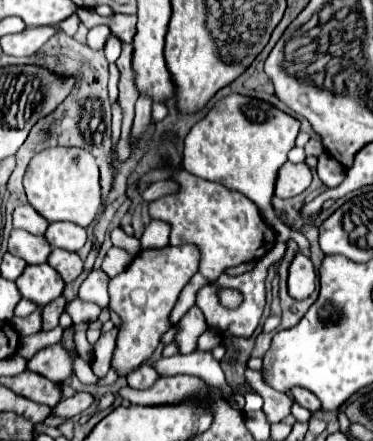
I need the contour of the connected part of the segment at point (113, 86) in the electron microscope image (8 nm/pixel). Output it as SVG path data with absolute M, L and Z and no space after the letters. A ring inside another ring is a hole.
M109 64L108 92L110 103L113 104L118 99L119 70L115 64Z

